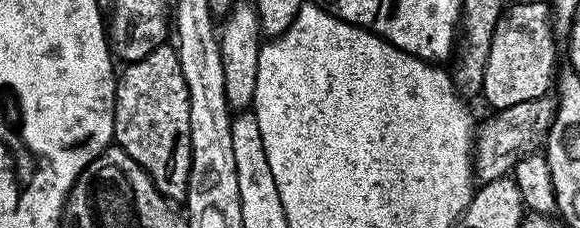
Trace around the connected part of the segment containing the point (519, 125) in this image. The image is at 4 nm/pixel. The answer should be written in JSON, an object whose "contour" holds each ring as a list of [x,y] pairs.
{"contour":[[[549,97],[535,101],[519,101],[519,105],[511,105],[502,111],[493,111],[490,119],[482,127],[480,124],[475,131],[473,166],[476,178],[481,183],[504,179],[520,159],[540,152],[545,138],[549,136],[556,112],[556,102]]]}

